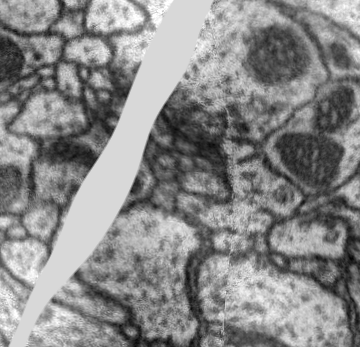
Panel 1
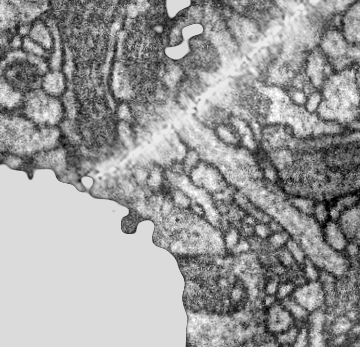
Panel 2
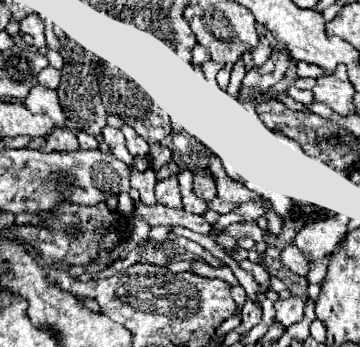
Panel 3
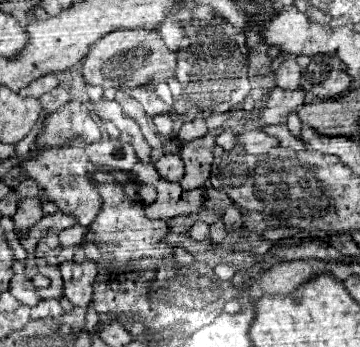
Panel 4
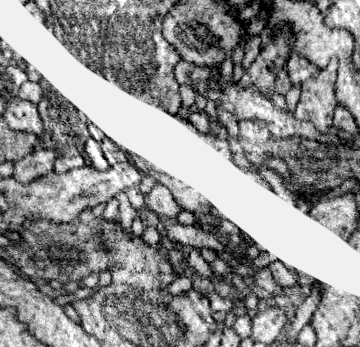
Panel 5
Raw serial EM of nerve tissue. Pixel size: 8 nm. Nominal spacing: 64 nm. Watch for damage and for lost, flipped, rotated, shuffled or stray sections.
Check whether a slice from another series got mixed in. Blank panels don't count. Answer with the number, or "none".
1

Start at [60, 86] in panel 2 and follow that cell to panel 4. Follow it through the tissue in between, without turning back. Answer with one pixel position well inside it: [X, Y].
[287, 76]

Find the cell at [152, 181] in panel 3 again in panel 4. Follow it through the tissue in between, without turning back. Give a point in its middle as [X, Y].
[197, 156]

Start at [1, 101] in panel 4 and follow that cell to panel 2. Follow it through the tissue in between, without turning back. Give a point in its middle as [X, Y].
[340, 97]

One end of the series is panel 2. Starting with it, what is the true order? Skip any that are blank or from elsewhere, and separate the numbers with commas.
2, 5, 3, 4

